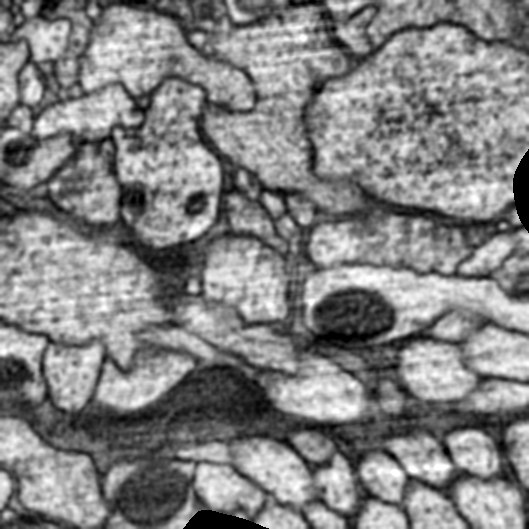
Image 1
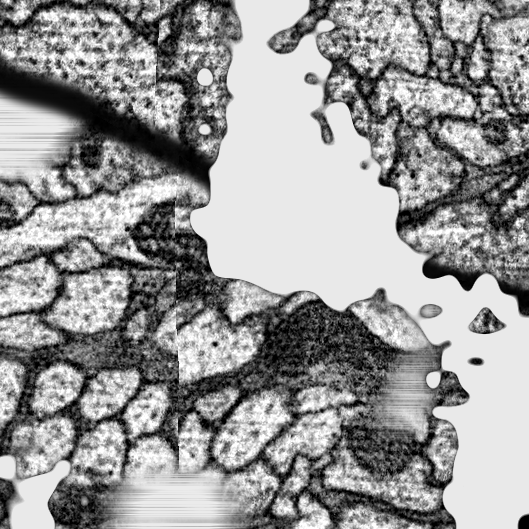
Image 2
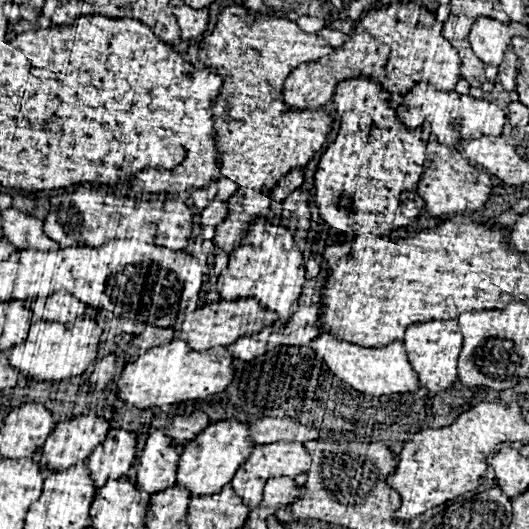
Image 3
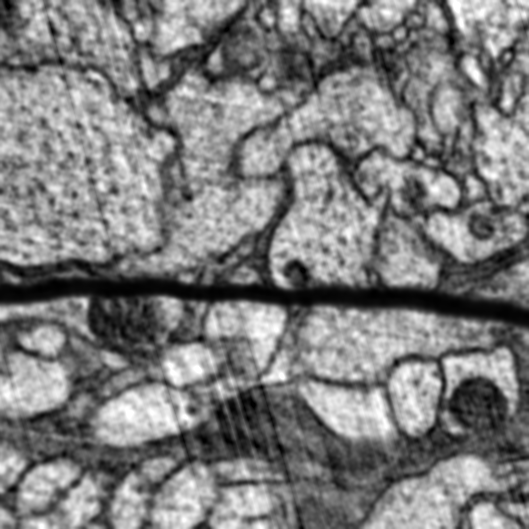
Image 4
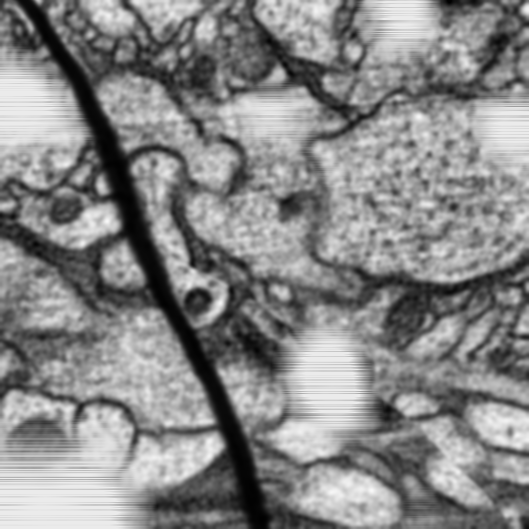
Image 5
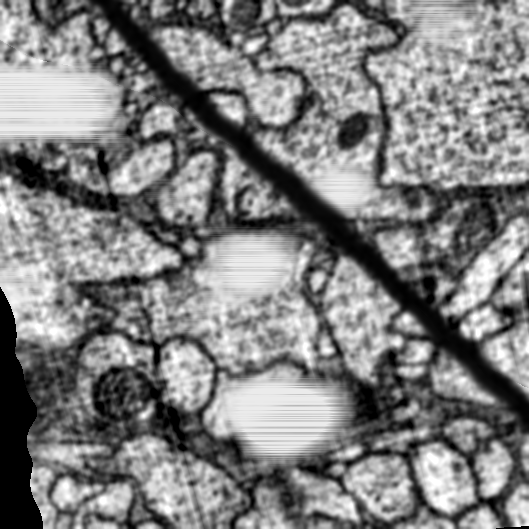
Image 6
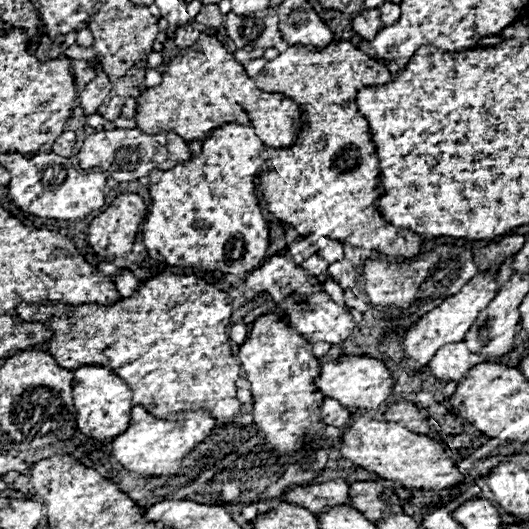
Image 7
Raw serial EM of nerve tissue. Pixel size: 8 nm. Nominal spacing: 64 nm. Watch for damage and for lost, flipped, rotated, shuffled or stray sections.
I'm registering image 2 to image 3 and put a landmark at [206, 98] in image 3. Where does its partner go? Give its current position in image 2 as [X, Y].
[170, 111]

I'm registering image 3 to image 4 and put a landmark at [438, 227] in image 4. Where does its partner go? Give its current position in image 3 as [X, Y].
[482, 152]

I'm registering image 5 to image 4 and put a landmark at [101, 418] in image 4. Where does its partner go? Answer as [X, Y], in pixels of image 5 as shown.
[385, 498]

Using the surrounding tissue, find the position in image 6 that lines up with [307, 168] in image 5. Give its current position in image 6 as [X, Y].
[363, 86]

